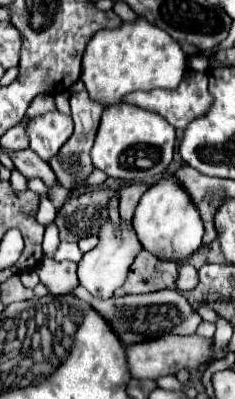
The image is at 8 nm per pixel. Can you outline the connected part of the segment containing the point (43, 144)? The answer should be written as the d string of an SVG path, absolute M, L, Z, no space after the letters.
M60 111L38 115L30 119L26 127L30 149L36 151L44 161L48 161L70 139L73 128L73 120L62 115Z

